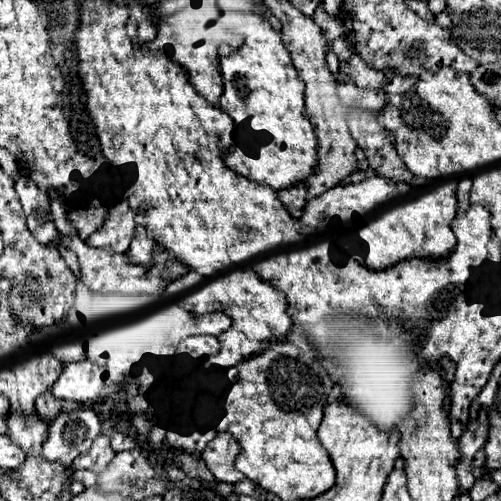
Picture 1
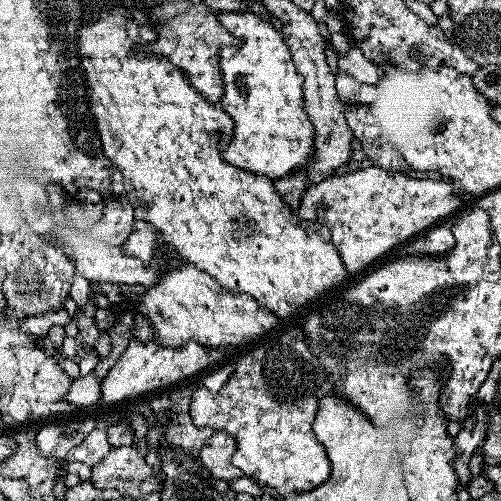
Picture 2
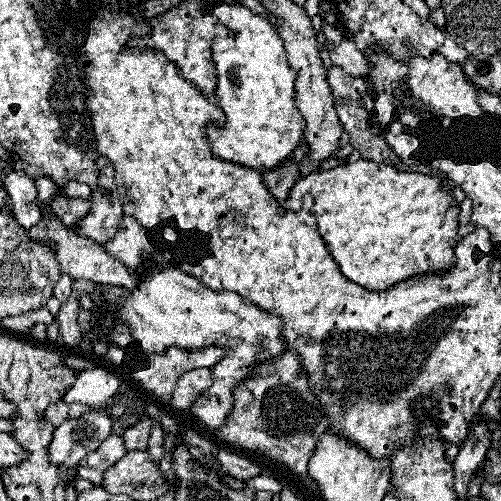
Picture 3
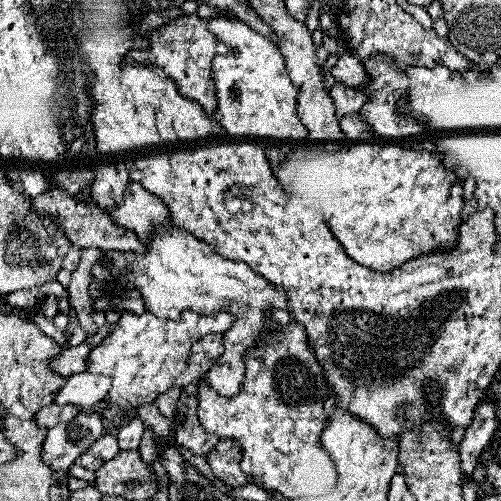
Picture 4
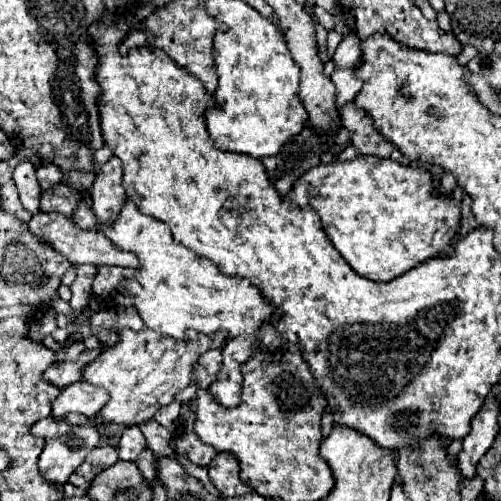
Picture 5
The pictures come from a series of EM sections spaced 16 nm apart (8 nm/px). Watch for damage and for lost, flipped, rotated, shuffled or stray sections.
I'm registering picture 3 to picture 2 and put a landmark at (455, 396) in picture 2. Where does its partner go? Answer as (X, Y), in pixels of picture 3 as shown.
(456, 417)

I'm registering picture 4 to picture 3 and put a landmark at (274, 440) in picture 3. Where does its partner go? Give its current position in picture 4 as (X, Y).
(287, 411)

